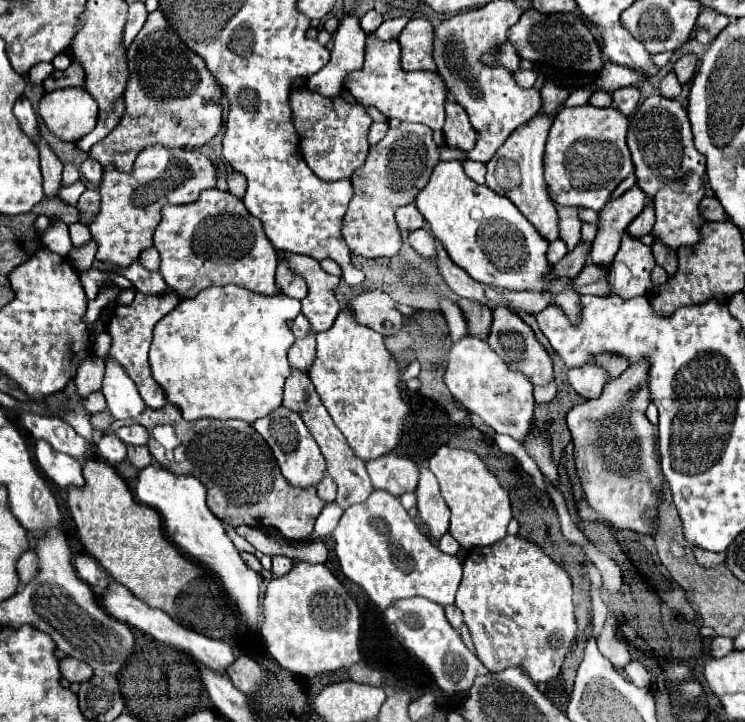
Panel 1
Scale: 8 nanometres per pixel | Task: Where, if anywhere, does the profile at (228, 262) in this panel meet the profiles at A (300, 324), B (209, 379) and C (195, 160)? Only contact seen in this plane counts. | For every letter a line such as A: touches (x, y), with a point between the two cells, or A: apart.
A: apart
B: touches (229, 284)
C: touches (176, 204)

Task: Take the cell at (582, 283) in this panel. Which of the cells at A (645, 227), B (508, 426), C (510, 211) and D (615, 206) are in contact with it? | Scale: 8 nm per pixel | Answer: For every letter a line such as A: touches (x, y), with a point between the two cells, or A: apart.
A: apart
B: apart
C: touches (574, 290)
D: touches (598, 263)

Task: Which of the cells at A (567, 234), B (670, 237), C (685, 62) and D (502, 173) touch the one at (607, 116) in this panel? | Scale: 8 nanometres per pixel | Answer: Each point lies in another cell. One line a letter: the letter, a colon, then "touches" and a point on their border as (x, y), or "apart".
A: touches (567, 205)
B: touches (628, 147)
C: apart
D: touches (543, 163)

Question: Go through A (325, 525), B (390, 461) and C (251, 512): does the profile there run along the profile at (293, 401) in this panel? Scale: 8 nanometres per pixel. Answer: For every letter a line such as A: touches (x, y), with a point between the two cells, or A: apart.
A: touches (339, 505)
B: touches (369, 476)
C: touches (335, 484)

